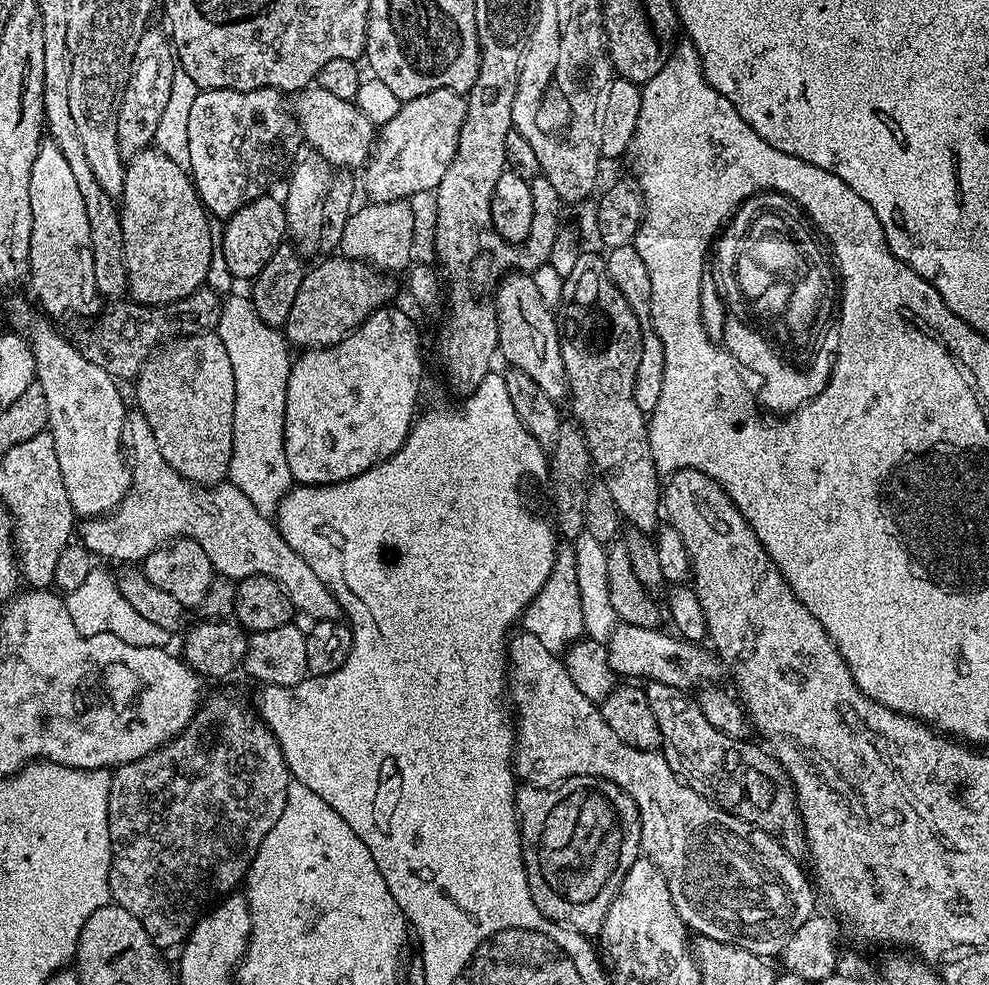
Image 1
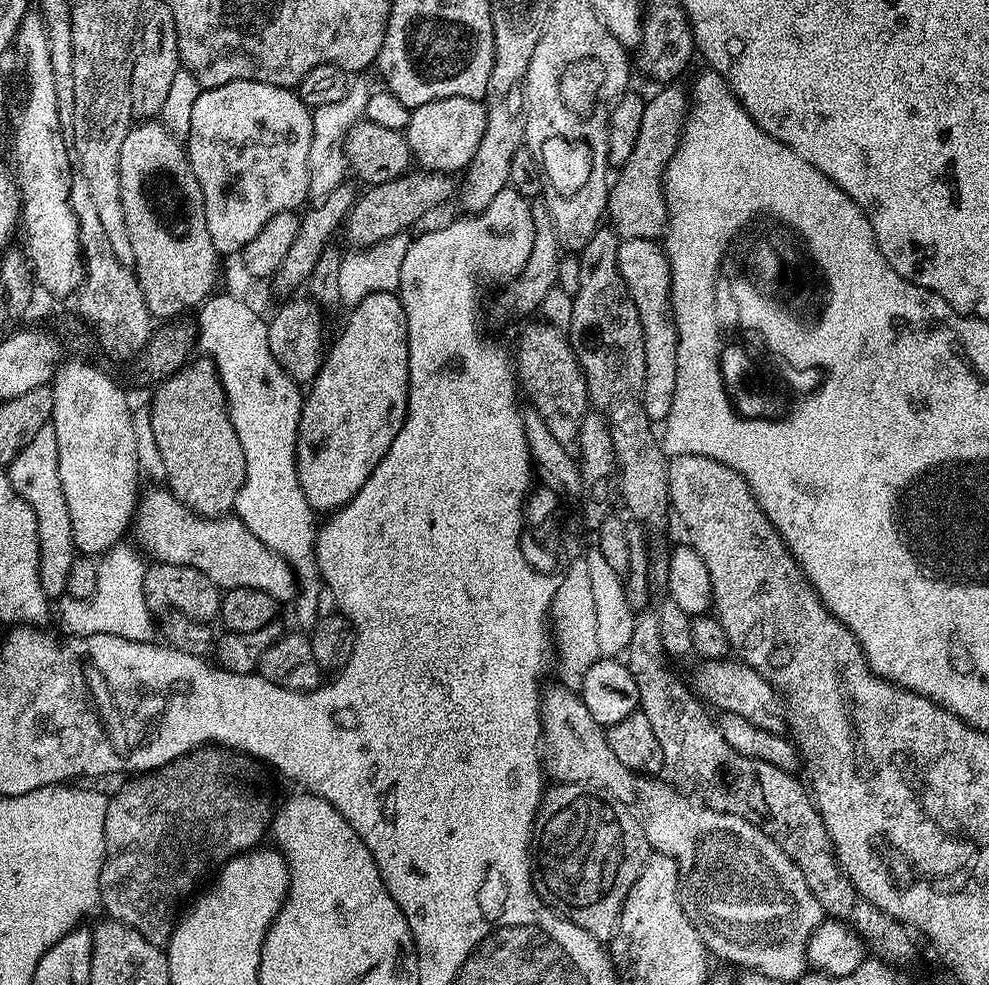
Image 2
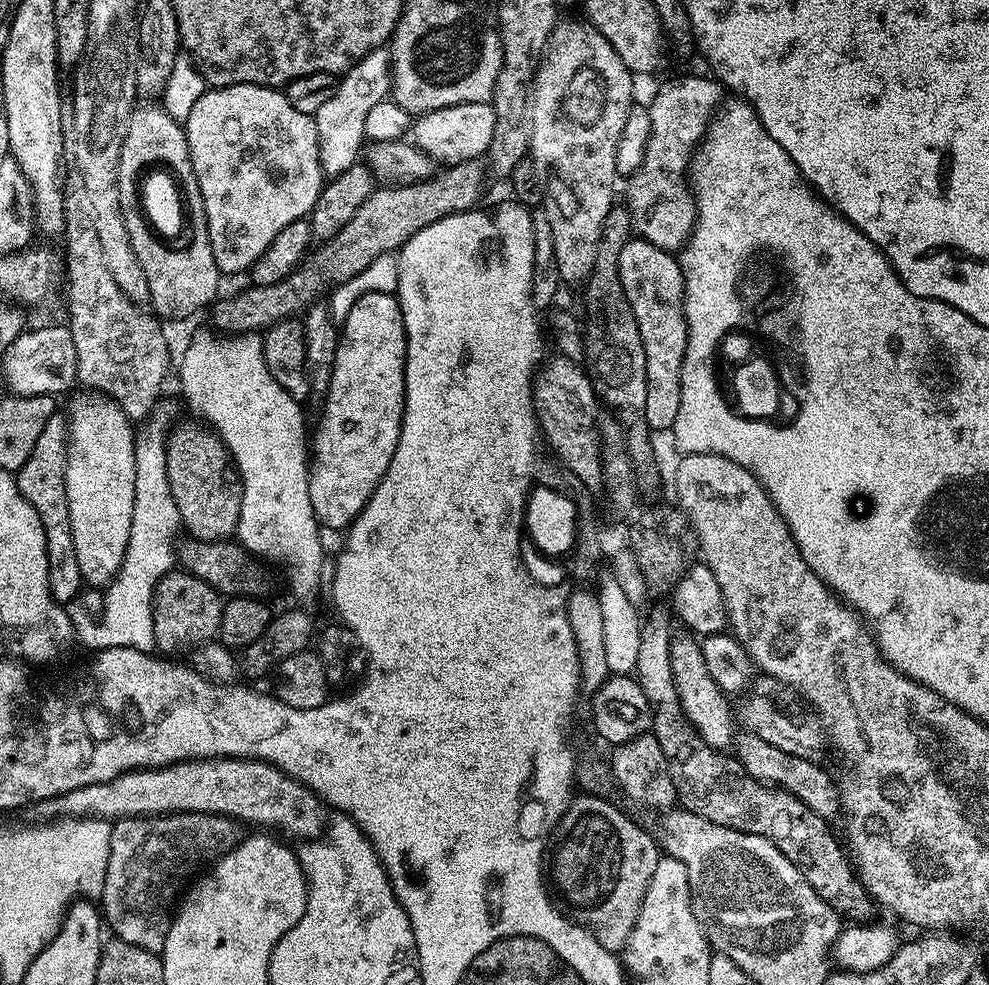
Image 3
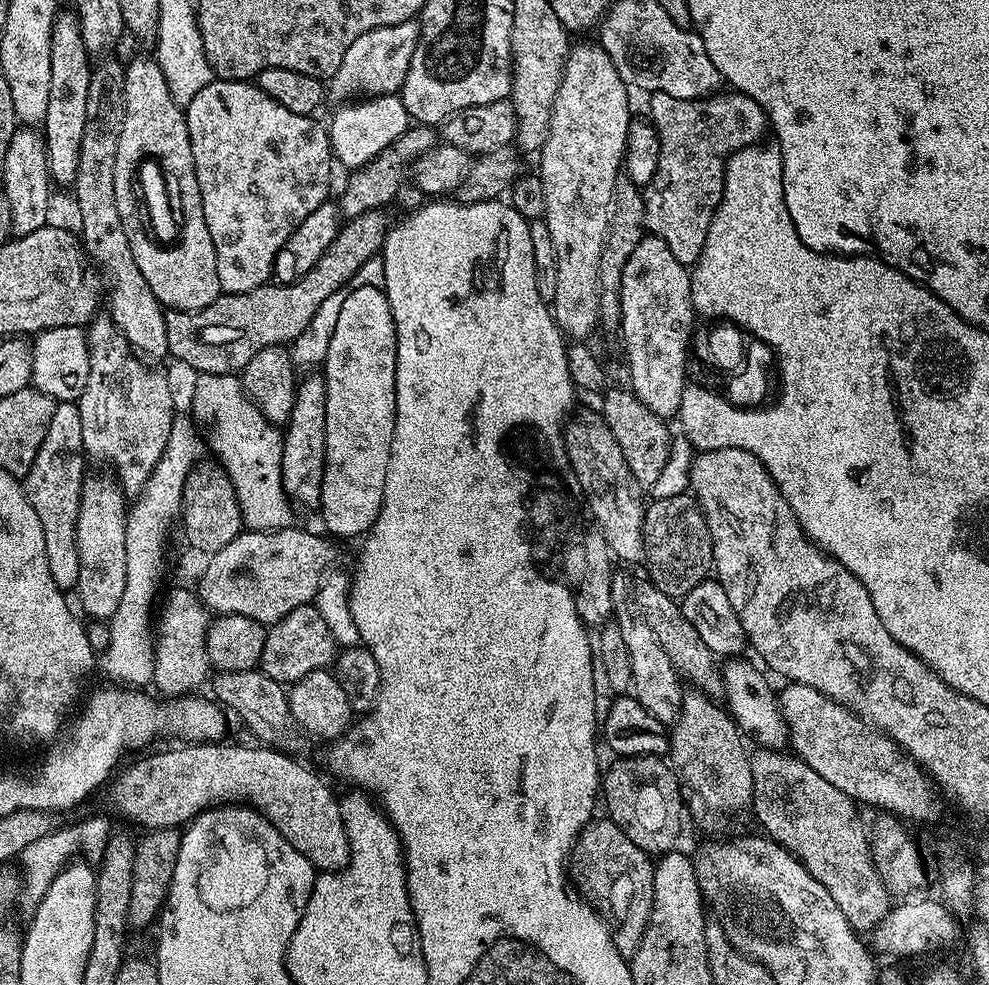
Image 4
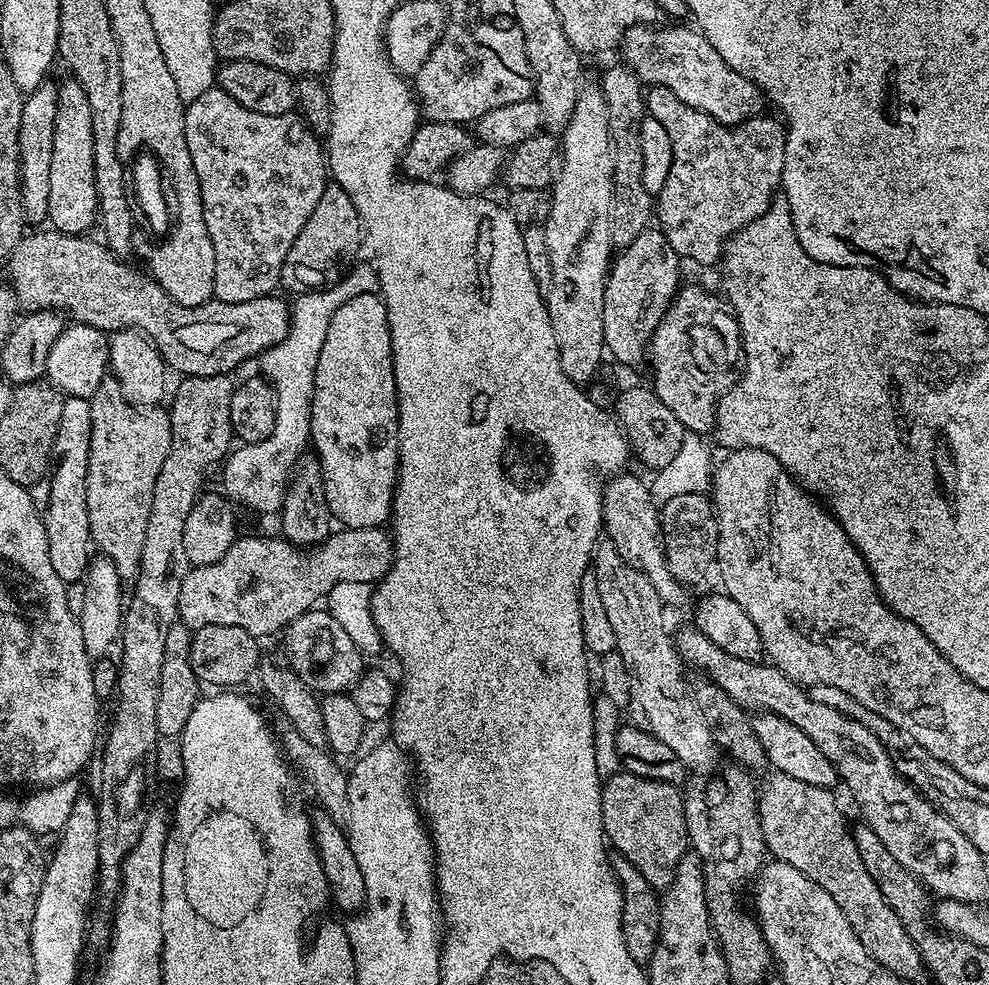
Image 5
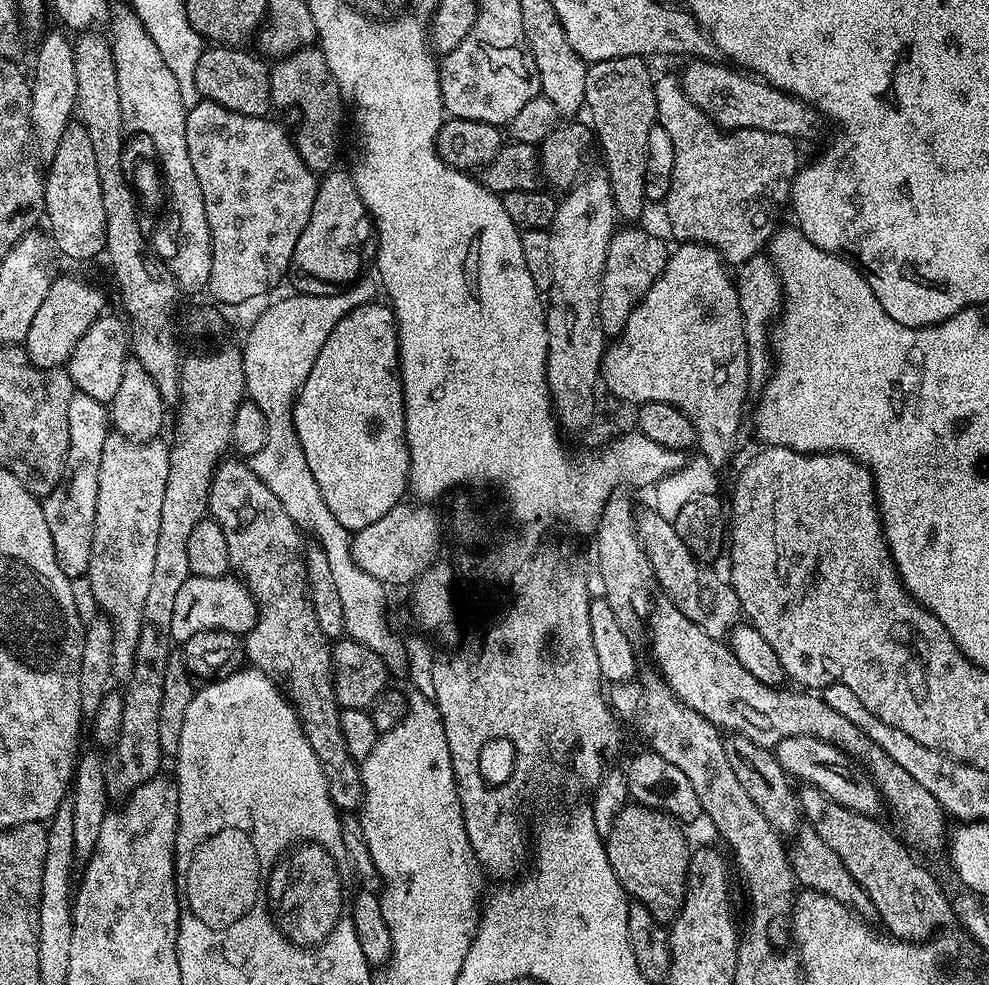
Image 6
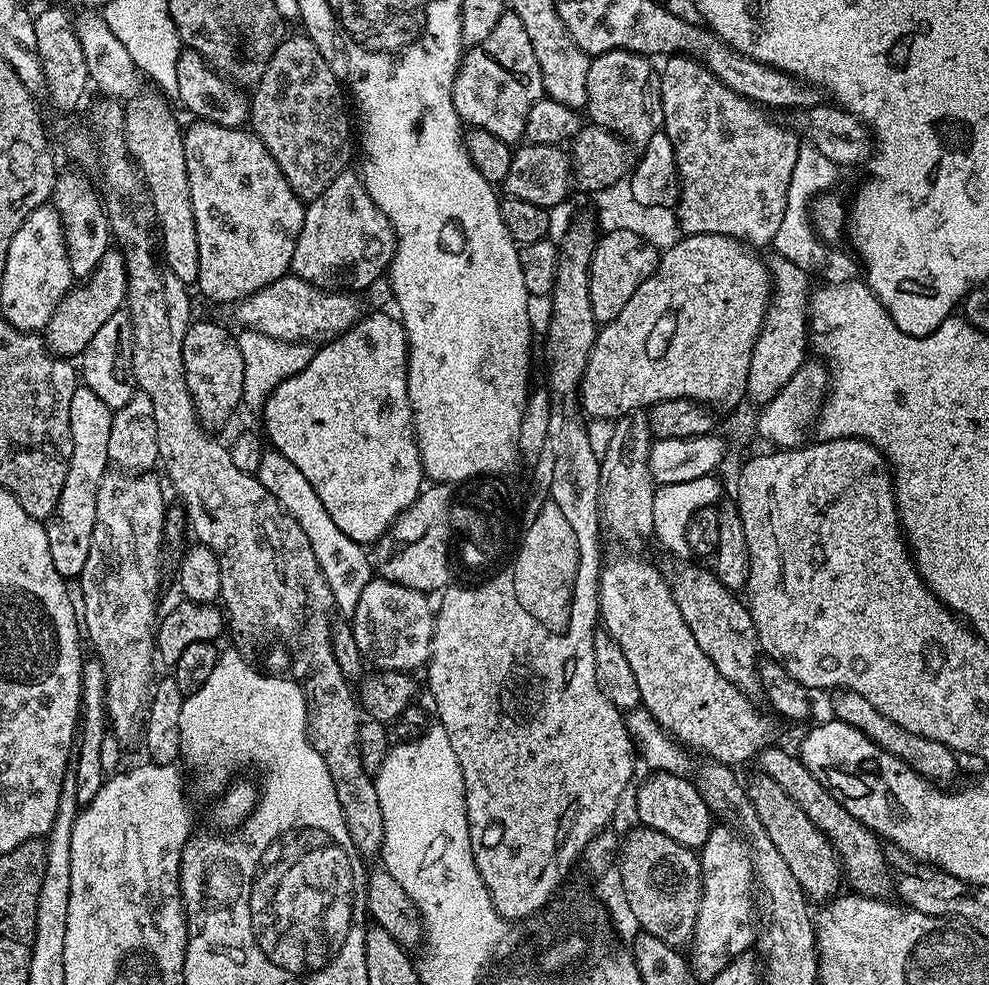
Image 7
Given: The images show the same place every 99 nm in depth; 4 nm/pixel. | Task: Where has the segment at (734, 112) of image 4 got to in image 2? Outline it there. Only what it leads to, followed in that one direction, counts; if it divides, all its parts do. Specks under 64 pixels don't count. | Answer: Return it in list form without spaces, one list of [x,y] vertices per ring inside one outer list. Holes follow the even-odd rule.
[[[664,86],[653,100],[649,99],[642,114],[642,130],[634,142],[634,154],[625,164],[619,165],[608,190],[607,219],[617,236],[656,240],[663,237],[668,227],[668,198],[664,194],[664,170],[680,145],[684,121],[688,118],[690,96],[680,86]]]

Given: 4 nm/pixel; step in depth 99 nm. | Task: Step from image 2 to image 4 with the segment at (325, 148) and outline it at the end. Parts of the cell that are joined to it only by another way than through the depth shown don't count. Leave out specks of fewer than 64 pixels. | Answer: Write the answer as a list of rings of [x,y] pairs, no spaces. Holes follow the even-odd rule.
[[[416,20],[398,22],[396,26],[378,26],[378,30],[366,30],[362,38],[354,41],[354,46],[346,50],[346,58],[342,58],[342,66],[330,77],[326,92],[336,102],[348,102],[353,98],[388,98],[399,93],[406,82],[406,74],[410,70],[410,58],[414,54],[414,46],[418,46],[420,25]]]

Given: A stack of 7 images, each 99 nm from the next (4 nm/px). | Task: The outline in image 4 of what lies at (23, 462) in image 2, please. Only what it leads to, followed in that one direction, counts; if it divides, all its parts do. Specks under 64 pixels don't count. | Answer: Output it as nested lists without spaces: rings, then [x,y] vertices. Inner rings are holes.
[[[57,403],[46,430],[46,438],[42,438],[42,446],[38,446],[38,458],[34,458],[34,466],[30,466],[22,483],[30,506],[34,506],[34,514],[38,514],[38,522],[42,522],[42,538],[46,538],[46,562],[50,562],[50,578],[54,578],[62,590],[75,589],[78,582],[80,559],[76,535],[80,495],[86,479],[84,464],[86,457],[82,446],[82,414],[78,414],[78,403]]]

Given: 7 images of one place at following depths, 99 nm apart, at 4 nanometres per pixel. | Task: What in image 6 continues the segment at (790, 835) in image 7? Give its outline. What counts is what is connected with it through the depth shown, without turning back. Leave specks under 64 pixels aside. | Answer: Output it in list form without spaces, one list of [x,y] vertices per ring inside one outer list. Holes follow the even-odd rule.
[[[735,734],[725,735],[724,745],[726,758],[730,758],[730,766],[738,778],[738,783],[742,785],[742,790],[746,790],[746,794],[750,794],[750,802],[754,802],[754,806],[762,810],[766,822],[770,822],[770,826],[774,826],[781,834],[795,833],[802,824],[798,792],[788,773],[782,770],[775,751]]]

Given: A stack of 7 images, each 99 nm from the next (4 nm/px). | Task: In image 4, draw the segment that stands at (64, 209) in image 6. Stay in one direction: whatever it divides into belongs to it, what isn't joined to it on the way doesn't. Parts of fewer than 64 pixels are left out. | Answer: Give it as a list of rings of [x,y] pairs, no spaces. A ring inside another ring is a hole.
[[[61,11],[56,17],[50,38],[50,102],[42,125],[44,148],[48,152],[48,174],[53,185],[75,185],[82,134],[86,131],[86,102],[90,95],[93,61],[82,42],[80,17],[75,11]]]

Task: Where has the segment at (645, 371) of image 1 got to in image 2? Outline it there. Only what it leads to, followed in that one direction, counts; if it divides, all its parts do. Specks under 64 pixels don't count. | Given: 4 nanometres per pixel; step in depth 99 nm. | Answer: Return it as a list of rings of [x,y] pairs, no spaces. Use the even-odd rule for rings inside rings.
[[[646,238],[621,239],[618,246],[618,270],[642,322],[646,374],[644,375],[644,409],[649,420],[663,422],[668,419],[674,402],[674,386],[678,382],[678,330],[672,321],[670,302],[670,266],[668,256],[656,240]]]

